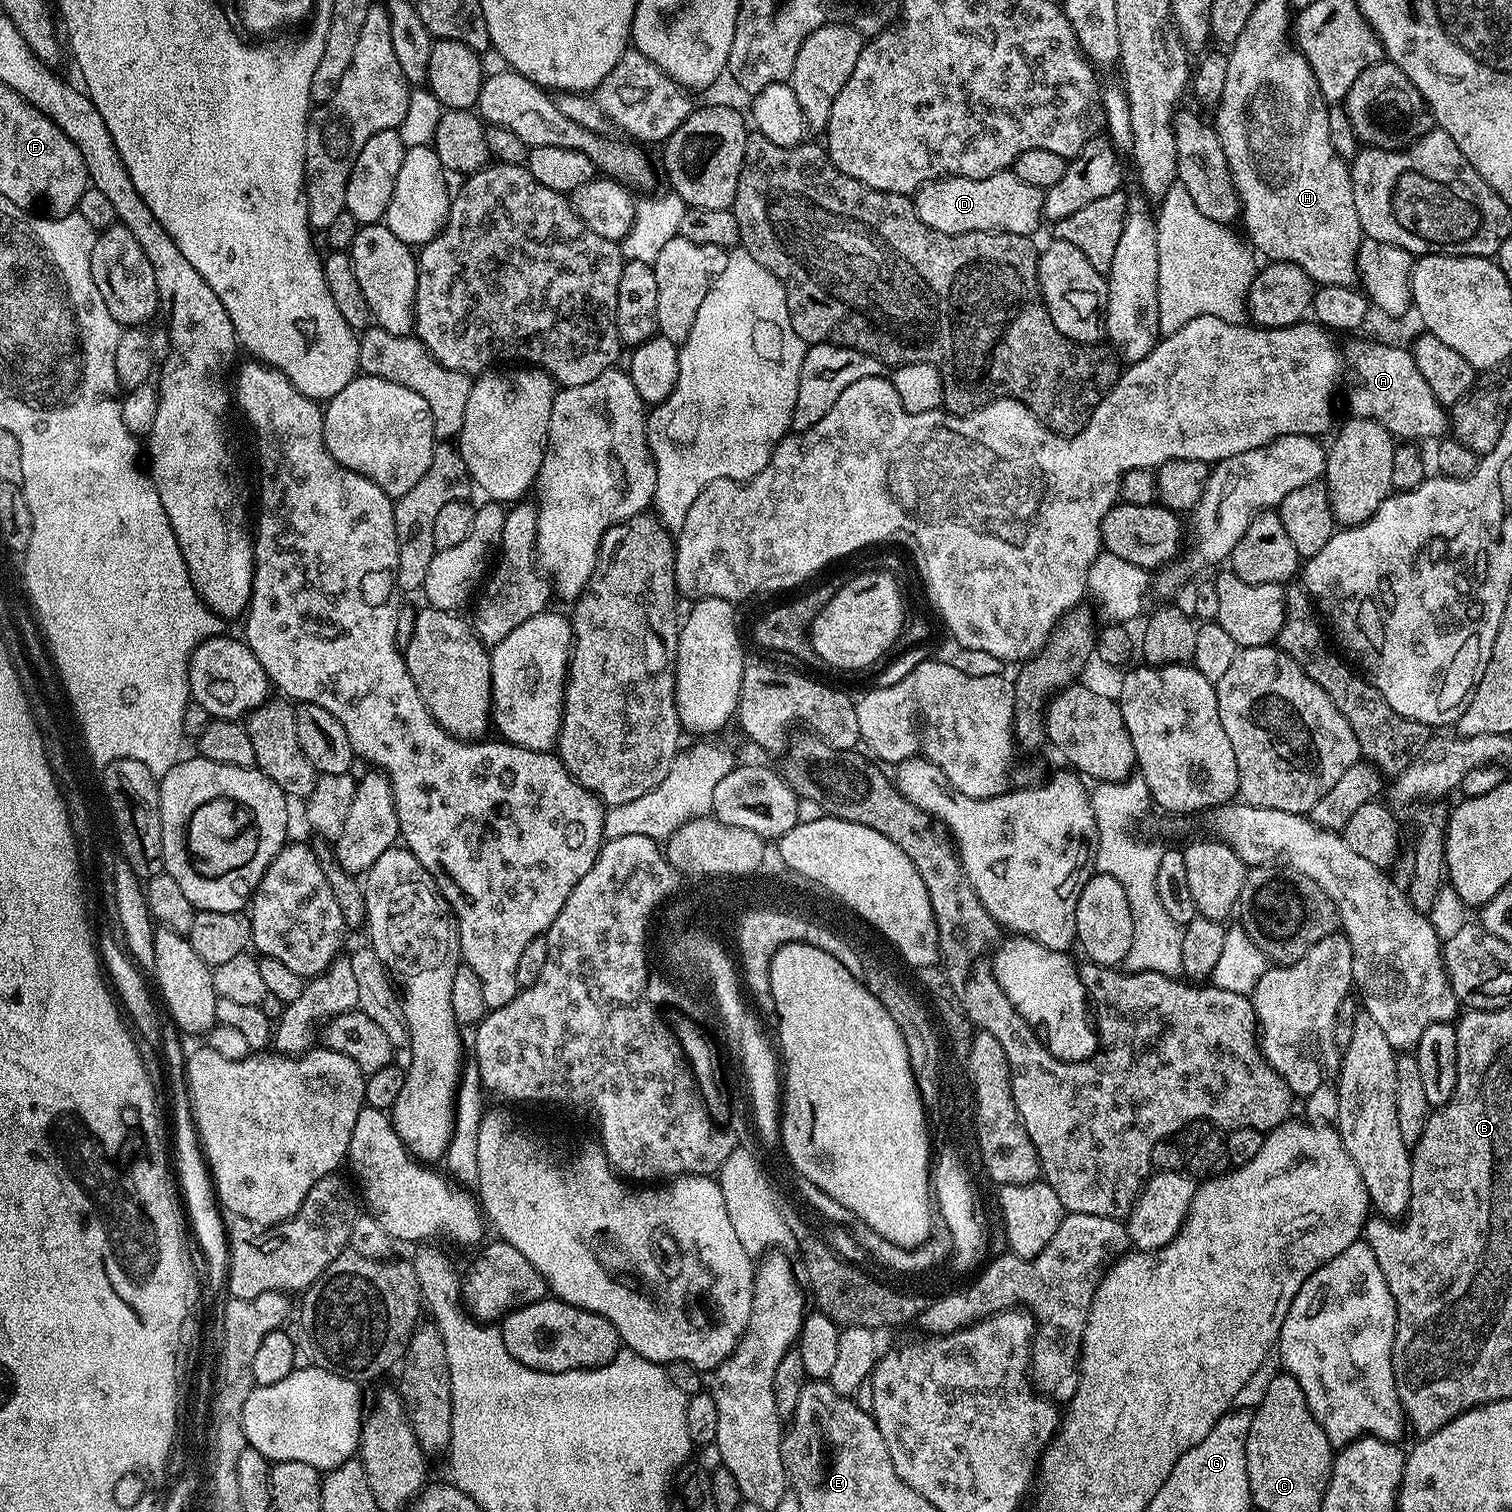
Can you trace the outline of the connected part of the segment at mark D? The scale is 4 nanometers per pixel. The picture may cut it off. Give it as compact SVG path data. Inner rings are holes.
M1011 170L995 172L986 178L962 178L946 176L938 180L930 180L917 188L914 193L916 213L921 222L930 230L961 236L967 232L1009 232L1019 236L1032 236L1035 228L1042 224L1044 214L1045 189L1030 186L1022 182Z

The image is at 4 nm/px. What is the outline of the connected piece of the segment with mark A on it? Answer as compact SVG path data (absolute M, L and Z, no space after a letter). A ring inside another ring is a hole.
M1356 340L1349 346L1348 352L1346 348L1346 376L1348 372L1348 413L1349 417L1357 416L1363 420L1376 420L1390 435L1400 442L1421 442L1420 440L1429 440L1435 442L1445 435L1450 428L1450 416L1446 411L1445 405L1438 402L1438 398L1434 398L1434 394L1430 394L1430 386L1426 386L1426 380L1422 378L1422 374L1418 374L1418 366L1412 358L1411 351L1407 347L1395 348L1392 344L1371 344L1368 340Z

